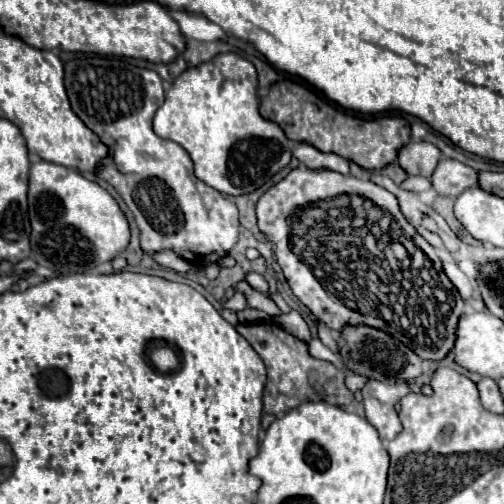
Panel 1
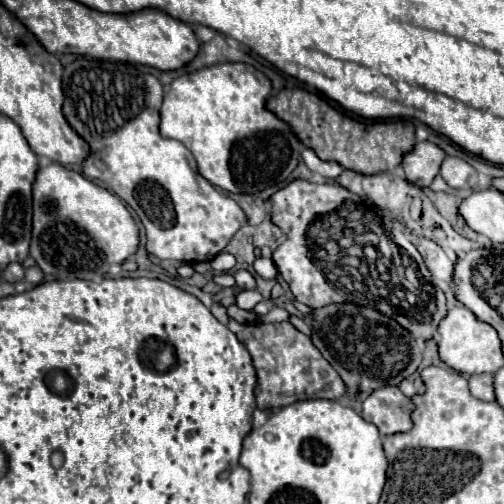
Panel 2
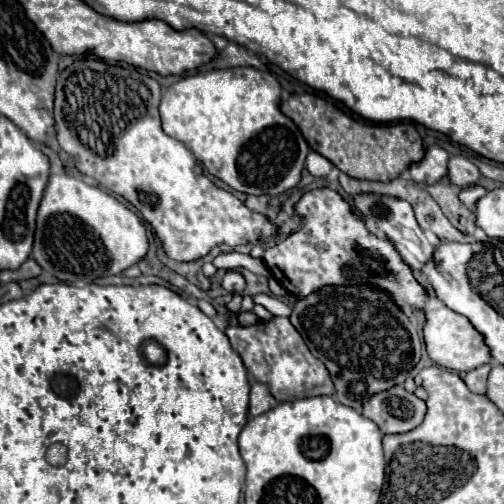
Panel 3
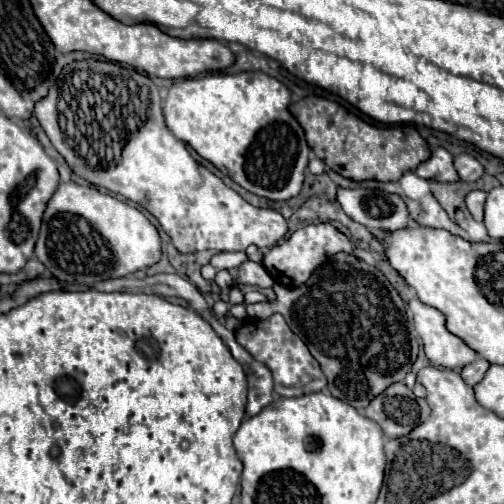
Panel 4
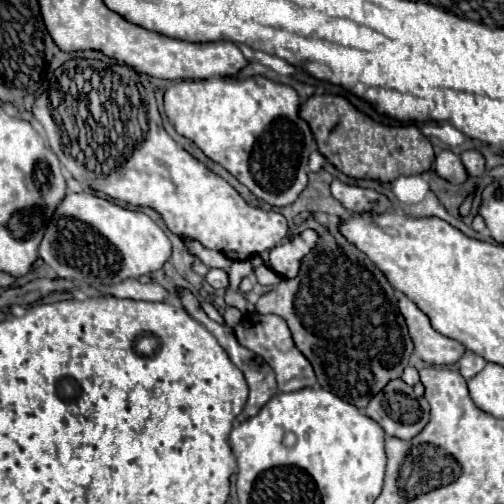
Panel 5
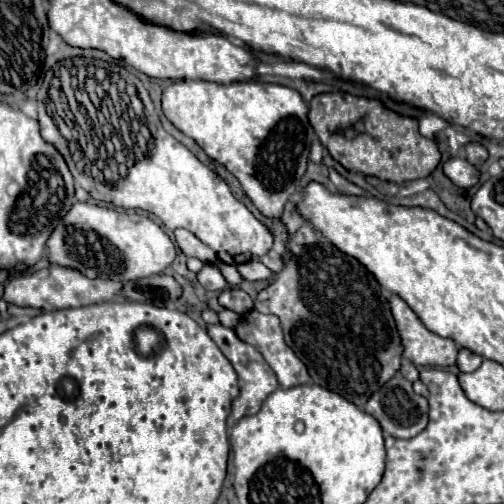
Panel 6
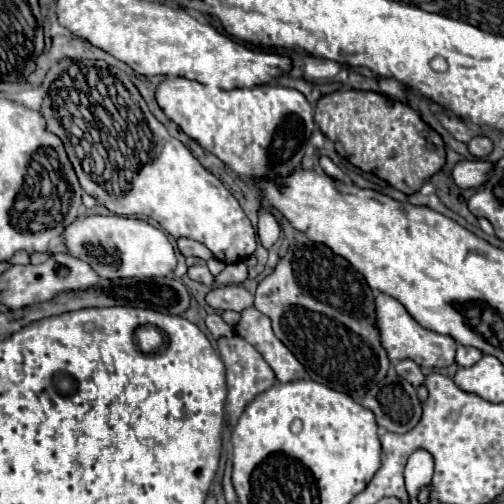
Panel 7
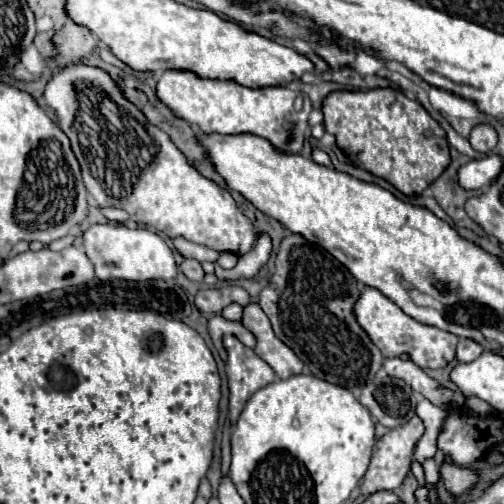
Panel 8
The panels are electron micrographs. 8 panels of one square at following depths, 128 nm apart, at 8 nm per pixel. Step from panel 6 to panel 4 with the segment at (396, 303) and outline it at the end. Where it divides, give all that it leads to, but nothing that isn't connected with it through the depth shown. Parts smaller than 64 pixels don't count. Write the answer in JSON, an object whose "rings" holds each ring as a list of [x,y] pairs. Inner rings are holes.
{"rings":[[[412,298],[408,306],[414,314],[416,332],[422,338],[424,352],[434,366],[456,370],[456,368],[464,368],[466,364],[478,358],[478,354],[472,348],[468,348],[464,340],[448,332],[444,314],[438,308],[432,308],[420,302],[418,298]]]}

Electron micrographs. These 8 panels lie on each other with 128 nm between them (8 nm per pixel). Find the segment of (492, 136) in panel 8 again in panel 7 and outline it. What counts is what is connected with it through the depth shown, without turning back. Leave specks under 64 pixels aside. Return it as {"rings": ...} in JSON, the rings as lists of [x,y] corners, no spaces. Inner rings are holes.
{"rings":[[[476,136],[468,142],[468,152],[474,156],[474,158],[486,158],[490,152],[492,152],[492,142],[490,138],[486,136]]]}

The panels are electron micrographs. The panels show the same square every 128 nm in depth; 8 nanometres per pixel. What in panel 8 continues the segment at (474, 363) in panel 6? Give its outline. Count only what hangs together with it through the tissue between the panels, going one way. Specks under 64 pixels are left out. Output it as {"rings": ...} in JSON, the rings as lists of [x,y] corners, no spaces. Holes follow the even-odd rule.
{"rings":[[[460,338],[458,342],[458,352],[456,352],[456,360],[458,362],[472,362],[476,360],[480,354],[484,352],[484,348],[480,344],[476,344],[474,340],[468,340],[468,338]]]}

